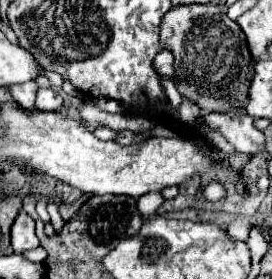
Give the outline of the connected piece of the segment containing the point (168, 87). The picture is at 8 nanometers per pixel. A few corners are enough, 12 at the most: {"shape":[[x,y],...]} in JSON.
{"shape":[[161,76],[163,90],[172,107],[178,109],[184,98],[169,78]]}

